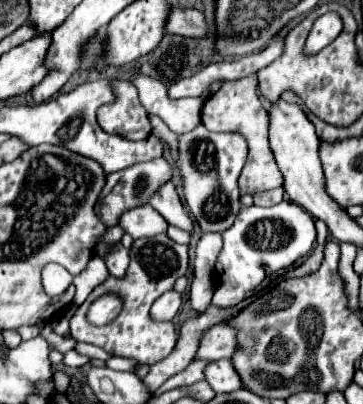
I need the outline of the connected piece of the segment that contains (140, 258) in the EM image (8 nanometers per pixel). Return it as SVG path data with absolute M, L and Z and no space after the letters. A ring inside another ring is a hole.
M168 235L152 237L152 239L136 239L130 249L130 267L126 271L124 279L108 277L100 287L96 287L90 297L76 309L74 317L70 319L70 335L76 341L92 343L102 347L106 353L116 357L132 357L140 361L142 365L152 365L164 357L170 355L170 351L176 345L176 327L172 323L156 323L148 317L152 301L172 289L174 281L180 275L186 275L188 269L188 251L184 245L174 243L168 239ZM104 293L114 293L122 299L122 311L116 317L116 325L92 325L86 319L88 307L102 297Z

